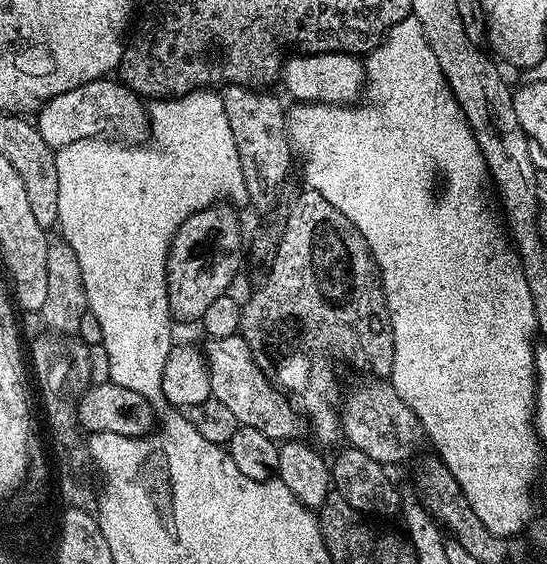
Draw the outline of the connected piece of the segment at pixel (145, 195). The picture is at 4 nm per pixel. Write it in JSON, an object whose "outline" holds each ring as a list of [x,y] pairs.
{"outline":[[[197,90],[194,92],[188,92],[185,96],[173,96],[171,98],[160,98],[155,101],[156,113],[153,111],[150,116],[150,128],[154,133],[156,131],[156,145],[153,148],[136,148],[140,146],[133,146],[131,143],[117,142],[112,138],[86,138],[85,140],[79,140],[78,142],[70,142],[70,146],[65,148],[55,149],[56,154],[56,170],[54,173],[54,179],[56,179],[56,220],[60,223],[60,232],[62,235],[63,243],[69,244],[74,250],[74,254],[78,254],[78,266],[82,269],[82,282],[86,286],[86,298],[88,299],[88,310],[94,314],[94,317],[98,318],[98,323],[102,326],[102,352],[108,359],[108,376],[107,379],[111,383],[118,386],[126,386],[130,390],[135,390],[137,394],[142,394],[148,400],[153,402],[161,399],[160,391],[162,390],[162,370],[166,366],[166,358],[170,354],[170,350],[174,347],[174,339],[172,340],[172,328],[174,321],[172,319],[172,311],[170,310],[170,302],[168,301],[168,251],[172,245],[172,240],[176,237],[176,231],[182,226],[182,222],[186,222],[186,218],[190,218],[196,212],[201,212],[204,208],[209,208],[216,201],[223,200],[232,204],[233,207],[242,208],[250,202],[249,192],[246,190],[245,183],[242,177],[242,166],[239,165],[239,157],[237,146],[234,143],[234,136],[231,133],[230,122],[227,121],[226,110],[224,104],[223,95],[216,90]]]}

